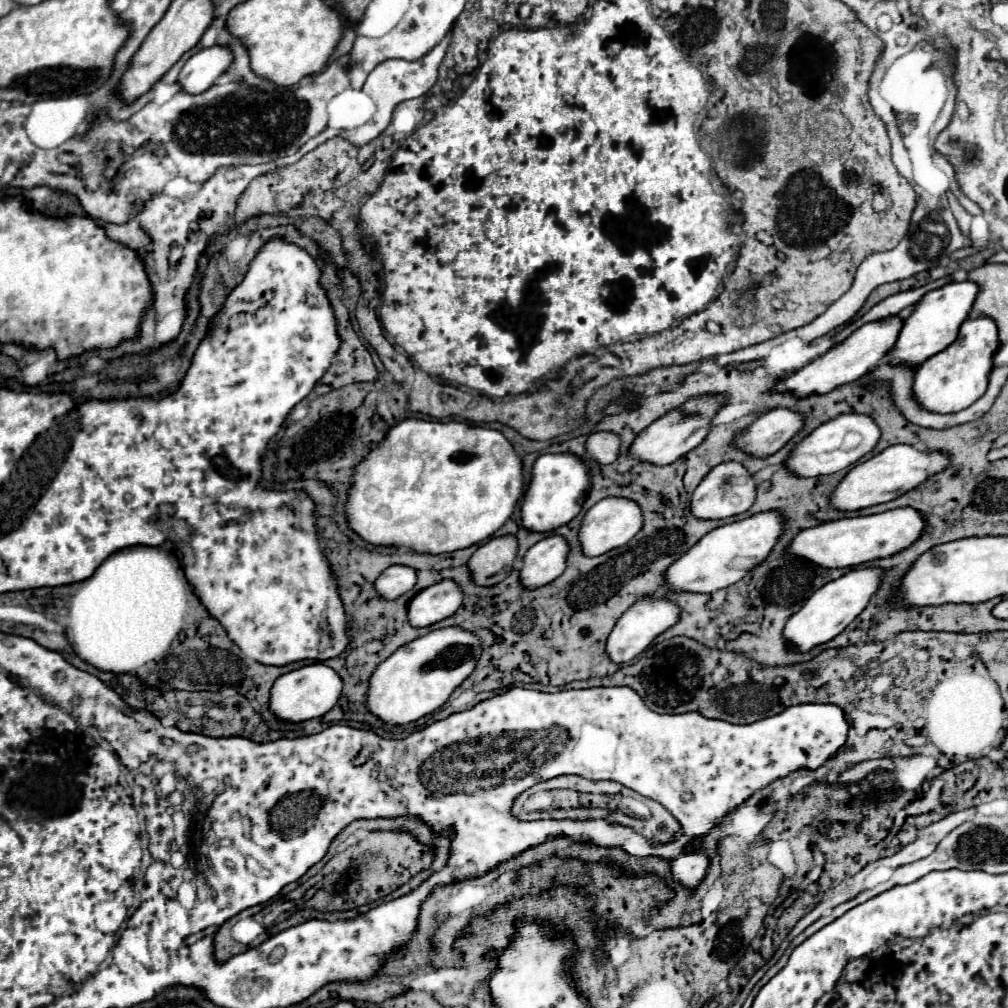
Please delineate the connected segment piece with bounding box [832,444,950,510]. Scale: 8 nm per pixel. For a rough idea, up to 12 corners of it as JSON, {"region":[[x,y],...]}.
{"region":[[896,444],[854,466],[838,510],[890,502],[944,472],[942,450]]}

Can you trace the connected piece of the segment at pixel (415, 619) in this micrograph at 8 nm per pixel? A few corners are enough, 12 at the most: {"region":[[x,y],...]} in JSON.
{"region":[[454,580],[422,590],[408,608],[412,626],[432,626],[462,606]]}

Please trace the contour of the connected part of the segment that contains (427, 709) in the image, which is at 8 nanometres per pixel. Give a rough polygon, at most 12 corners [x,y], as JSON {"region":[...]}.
{"region":[[432,630],[386,658],[368,708],[390,724],[440,708],[480,638]]}

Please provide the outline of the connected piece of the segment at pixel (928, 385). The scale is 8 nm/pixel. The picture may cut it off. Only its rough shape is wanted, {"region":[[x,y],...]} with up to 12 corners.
{"region":[[970,318],[916,368],[914,396],[938,414],[988,388],[998,326]]}

